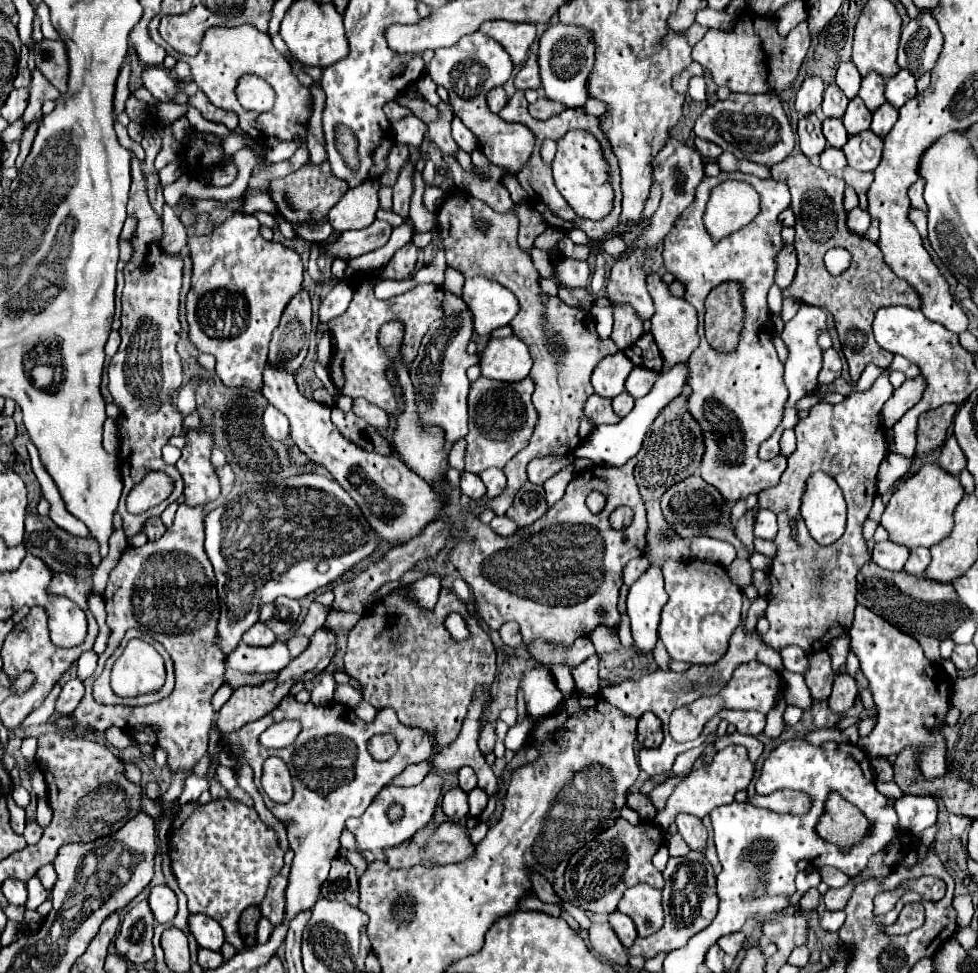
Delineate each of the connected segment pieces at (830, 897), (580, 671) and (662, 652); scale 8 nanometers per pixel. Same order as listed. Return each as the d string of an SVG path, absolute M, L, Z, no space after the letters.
M855 881L847 883L845 887L841 889L829 889L825 895L823 895L823 903L829 911L837 911L837 909L845 909L849 897L851 897L851 889L855 887Z
M591 655L589 659L585 659L583 663L575 665L571 671L577 691L585 693L585 695L595 695L599 691L599 677L597 677L597 669L599 669L599 655Z
M661 641L657 643L657 649L655 649L653 657L655 657L655 661L657 661L657 665L659 665L661 669L669 669L669 661L671 661L671 657L669 657L665 645L661 645Z

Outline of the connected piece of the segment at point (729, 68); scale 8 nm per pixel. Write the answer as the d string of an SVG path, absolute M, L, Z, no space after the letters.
M743 15L735 21L735 27L721 31L709 29L703 39L693 47L693 61L699 63L715 81L717 87L725 85L735 93L775 93L781 95L789 89L797 77L797 71L811 45L807 21L801 21L789 35L781 37L777 25L765 17Z

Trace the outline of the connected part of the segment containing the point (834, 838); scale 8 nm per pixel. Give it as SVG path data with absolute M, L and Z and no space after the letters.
M831 793L825 815L817 823L817 833L831 843L851 847L867 833L867 819L853 805L847 805L847 801L837 793Z

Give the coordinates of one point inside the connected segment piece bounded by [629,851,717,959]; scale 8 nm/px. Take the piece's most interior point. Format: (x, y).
(689, 902)

